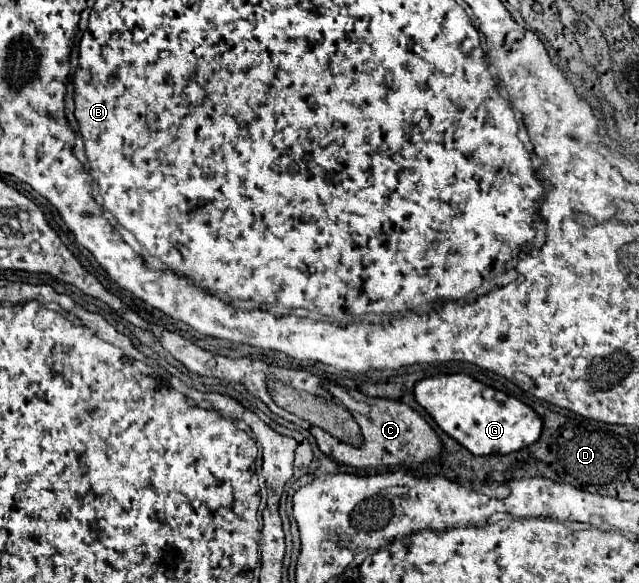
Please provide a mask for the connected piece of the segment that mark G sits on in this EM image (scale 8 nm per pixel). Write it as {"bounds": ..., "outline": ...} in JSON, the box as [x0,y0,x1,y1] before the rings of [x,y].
{"bounds":[414,373,542,455],"outline":[[[466,373],[434,375],[414,385],[414,397],[438,427],[464,445],[472,455],[514,453],[538,441],[542,419],[528,405],[502,391],[496,391],[494,399],[484,399],[482,389],[484,385]]]}

